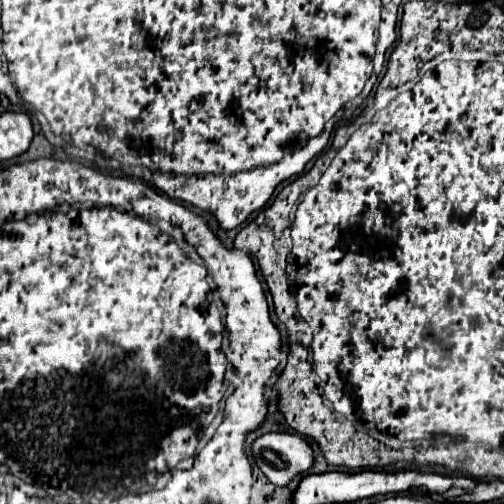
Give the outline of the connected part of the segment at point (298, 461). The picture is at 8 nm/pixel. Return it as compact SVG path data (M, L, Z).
M267 433L251 449L259 469L279 487L289 485L299 475L307 475L313 465L311 443L293 433Z

